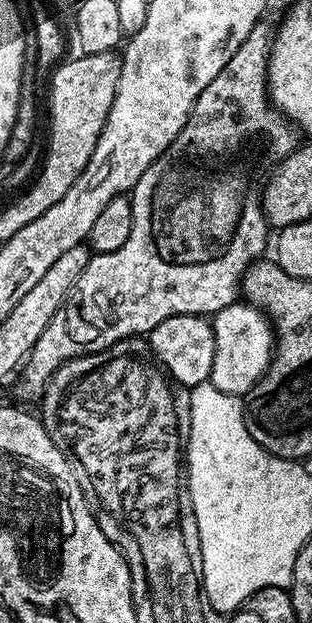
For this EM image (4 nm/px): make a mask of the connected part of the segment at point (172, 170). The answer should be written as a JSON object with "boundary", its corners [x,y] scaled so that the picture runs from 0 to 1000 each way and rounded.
{"boundary":[[[853,30],[833,32],[821,37],[821,43],[808,43],[795,63],[782,63],[782,69],[769,69],[756,88],[744,88],[744,95],[731,95],[731,101],[718,101],[718,114],[705,114],[705,120],[692,120],[692,127],[679,127],[679,133],[667,133],[667,140],[654,140],[654,146],[641,146],[641,159],[628,159],[628,165],[603,185],[603,197],[590,197],[577,217],[564,217],[564,223],[551,223],[545,234],[494,257],[487,268],[474,268],[474,274],[462,274],[462,281],[449,281],[449,287],[429,295],[429,302],[413,311],[423,326],[423,372],[407,380],[388,382],[369,392],[378,395],[356,406],[304,404],[288,414],[282,429],[269,429],[269,435],[256,435],[256,448],[244,448],[244,454],[212,477],[212,485],[192,493],[192,499],[179,499],[179,506],[167,506],[167,518],[154,518],[154,525],[141,525],[141,538],[128,538],[128,544],[115,544],[115,557],[103,557],[93,578],[80,581],[77,594],[83,592],[83,600],[71,605],[71,631],[77,636],[112,637],[112,640],[131,639],[160,605],[202,584],[244,573],[327,567],[337,560],[359,559],[378,547],[474,538],[503,522],[526,518],[526,512],[551,512],[564,506],[628,506],[631,509],[683,506],[766,482],[776,443],[785,441],[788,433],[817,419],[849,408],[840,404],[853,400],[859,363],[853,347],[840,337],[833,297],[814,292],[827,284],[827,270],[837,265],[856,265],[856,268],[888,265],[894,258],[907,258],[949,238],[949,228],[942,228],[946,209],[936,205],[933,196],[920,194],[865,167],[865,151],[853,135],[853,111],[865,106],[872,40],[862,40],[859,34]]]}

